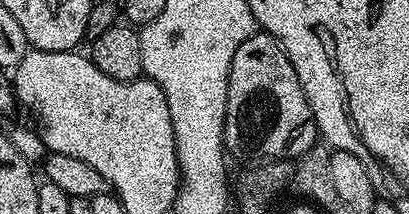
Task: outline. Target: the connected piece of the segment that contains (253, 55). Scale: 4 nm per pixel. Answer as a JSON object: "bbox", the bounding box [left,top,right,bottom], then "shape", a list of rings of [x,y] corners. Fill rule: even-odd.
{"bbox":[222,31,319,159],"shape":[[[255,31],[236,51],[230,68],[226,122],[222,131],[222,144],[231,158],[254,157],[253,159],[297,159],[313,149],[319,140],[318,125],[314,122],[312,107],[296,79],[296,71],[276,38],[265,31]]]}

